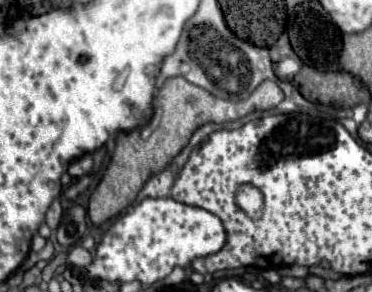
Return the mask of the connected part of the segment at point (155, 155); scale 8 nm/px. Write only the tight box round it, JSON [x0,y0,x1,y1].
[88,77,284,225]

